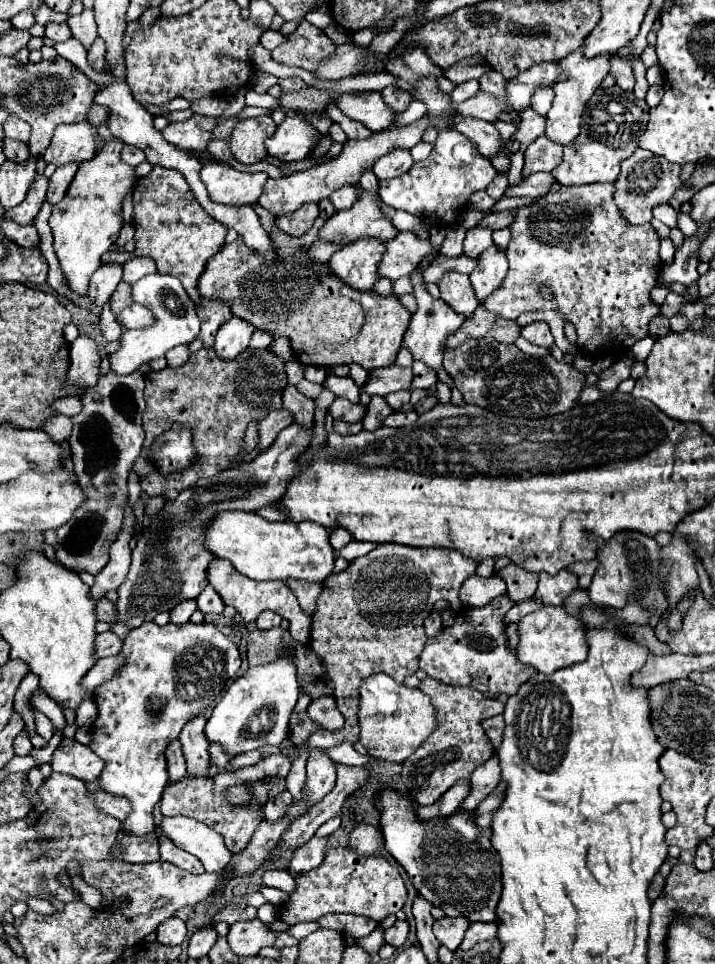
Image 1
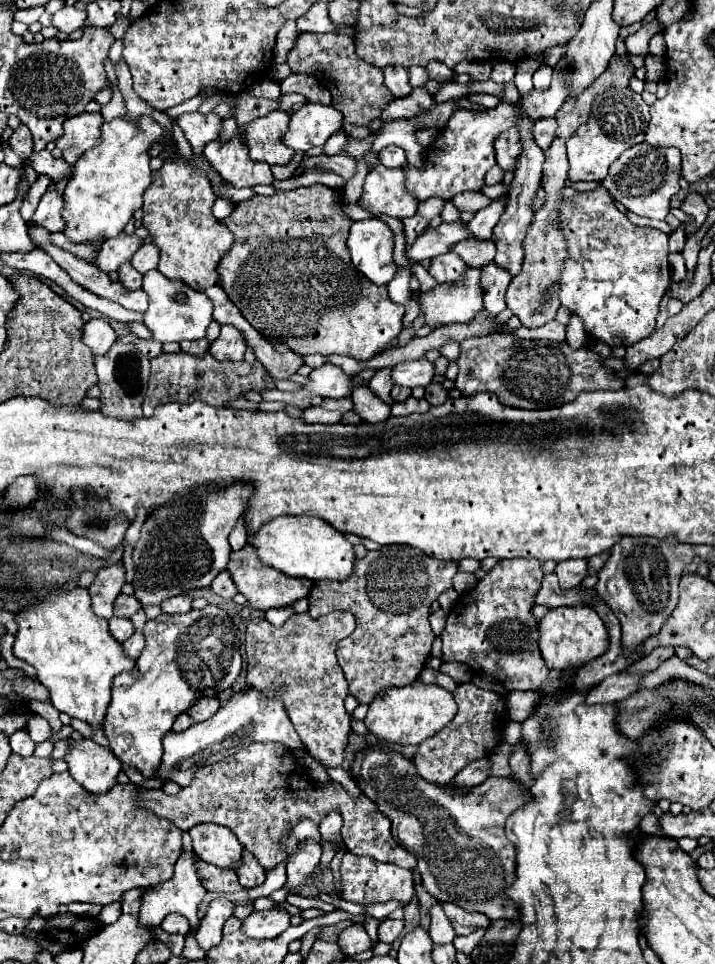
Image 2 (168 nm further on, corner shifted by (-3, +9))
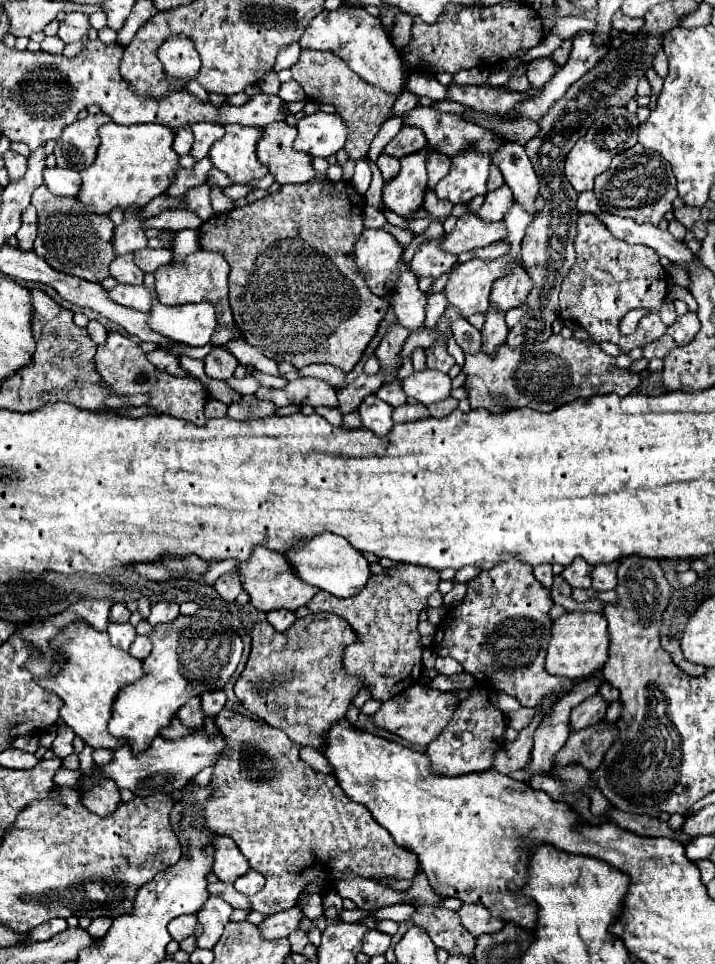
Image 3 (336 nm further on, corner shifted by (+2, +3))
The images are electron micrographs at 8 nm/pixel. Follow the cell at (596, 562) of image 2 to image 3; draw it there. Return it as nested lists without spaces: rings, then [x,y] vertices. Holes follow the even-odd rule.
[[[619,562],[595,566],[595,570],[591,574],[591,578],[593,578],[593,590],[597,590],[597,592],[613,590],[617,586],[617,568],[619,568]]]

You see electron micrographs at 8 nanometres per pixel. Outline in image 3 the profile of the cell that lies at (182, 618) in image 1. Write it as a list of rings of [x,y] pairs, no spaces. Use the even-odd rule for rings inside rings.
[[[159,602],[159,604],[151,606],[151,614],[149,614],[147,622],[151,626],[157,626],[157,624],[173,622],[177,616],[179,616],[179,604],[175,604],[175,602]]]

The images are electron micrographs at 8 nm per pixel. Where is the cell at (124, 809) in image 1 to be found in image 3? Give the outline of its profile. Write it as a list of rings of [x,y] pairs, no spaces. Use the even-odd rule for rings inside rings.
[[[223,708],[215,716],[215,724],[219,734],[227,738],[227,748],[223,748],[219,760],[215,762],[211,784],[217,786],[217,792],[211,796],[211,800],[207,800],[203,818],[207,828],[211,828],[215,834],[233,838],[243,856],[249,860],[251,868],[265,876],[267,884],[263,886],[263,890],[249,898],[253,910],[263,914],[275,914],[287,910],[295,906],[299,894],[305,890],[307,884],[319,882],[323,884],[323,890],[329,892],[335,888],[335,882],[345,872],[377,882],[385,878],[411,880],[415,876],[419,868],[415,852],[397,846],[393,836],[373,820],[373,816],[367,812],[363,804],[353,802],[339,788],[333,776],[317,772],[309,764],[305,764],[299,758],[301,744],[295,744],[285,732],[275,730],[271,726],[243,730],[231,740],[231,724],[263,724],[263,722],[247,718],[229,708]]]

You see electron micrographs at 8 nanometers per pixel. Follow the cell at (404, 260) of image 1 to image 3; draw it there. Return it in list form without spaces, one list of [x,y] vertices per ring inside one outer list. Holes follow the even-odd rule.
[[[465,214],[457,220],[457,226],[451,234],[443,234],[443,248],[459,256],[461,252],[483,248],[491,242],[503,240],[503,236],[505,236],[503,220],[487,224],[477,214]]]

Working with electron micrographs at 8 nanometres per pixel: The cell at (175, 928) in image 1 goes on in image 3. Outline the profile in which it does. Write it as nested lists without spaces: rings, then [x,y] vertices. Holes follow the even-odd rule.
[[[195,914],[179,916],[179,918],[173,918],[173,920],[169,922],[169,932],[171,932],[173,940],[181,942],[181,940],[185,940],[187,936],[193,934],[195,924],[197,924],[197,916],[195,916]]]

